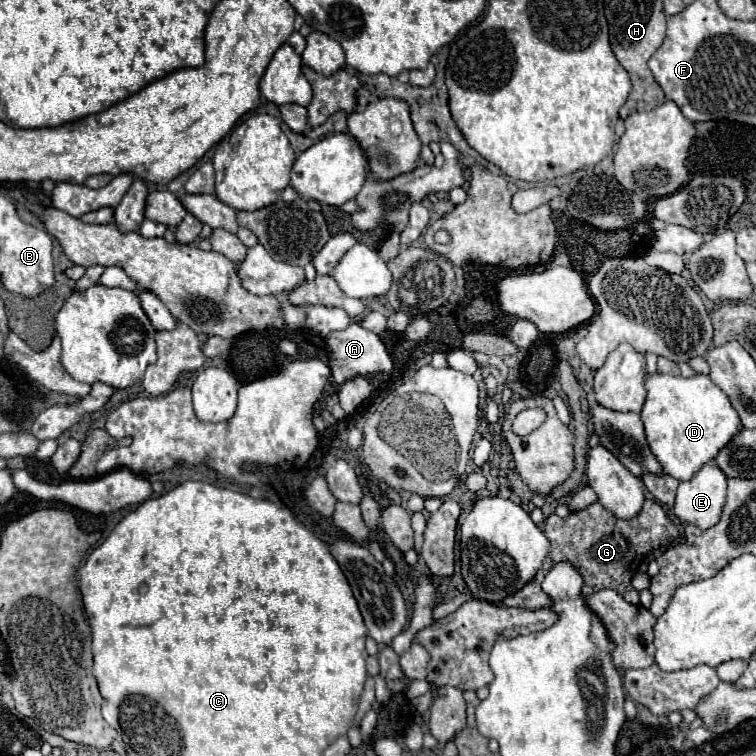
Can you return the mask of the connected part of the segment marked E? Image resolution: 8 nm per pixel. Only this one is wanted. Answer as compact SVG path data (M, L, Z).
M706 463L690 481L682 481L676 493L674 515L682 523L710 529L718 523L726 499L726 475L718 465Z

